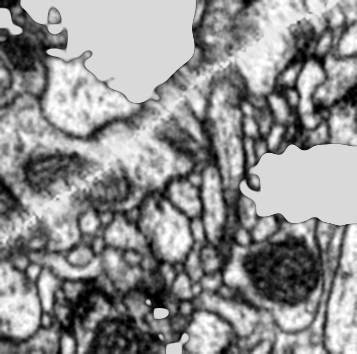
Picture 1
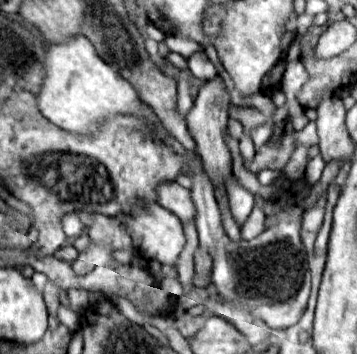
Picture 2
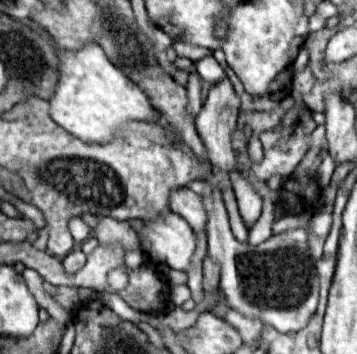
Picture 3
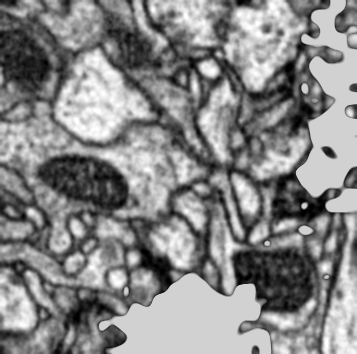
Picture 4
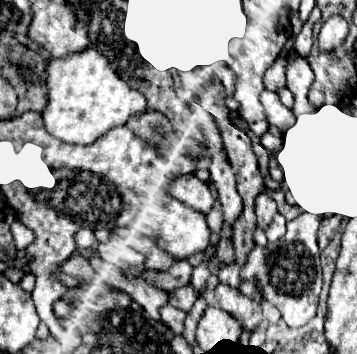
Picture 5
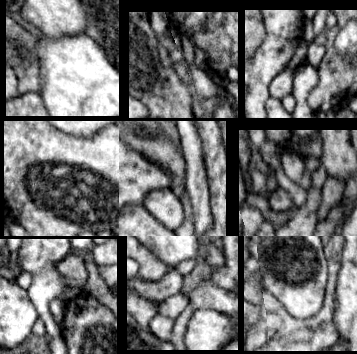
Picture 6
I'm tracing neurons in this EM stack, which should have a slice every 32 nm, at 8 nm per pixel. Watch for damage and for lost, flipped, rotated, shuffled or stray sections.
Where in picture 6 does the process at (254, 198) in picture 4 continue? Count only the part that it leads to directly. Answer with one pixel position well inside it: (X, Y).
(251, 220)

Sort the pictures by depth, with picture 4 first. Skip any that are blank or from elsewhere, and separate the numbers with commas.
4, 3, 2, 1, 5, 6

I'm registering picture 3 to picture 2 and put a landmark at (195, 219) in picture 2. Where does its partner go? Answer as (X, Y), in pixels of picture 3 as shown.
(204, 223)

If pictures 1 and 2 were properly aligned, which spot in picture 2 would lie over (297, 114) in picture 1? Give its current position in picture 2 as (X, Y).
(284, 116)

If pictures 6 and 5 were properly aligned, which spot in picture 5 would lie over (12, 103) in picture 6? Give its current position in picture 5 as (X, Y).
(10, 122)

